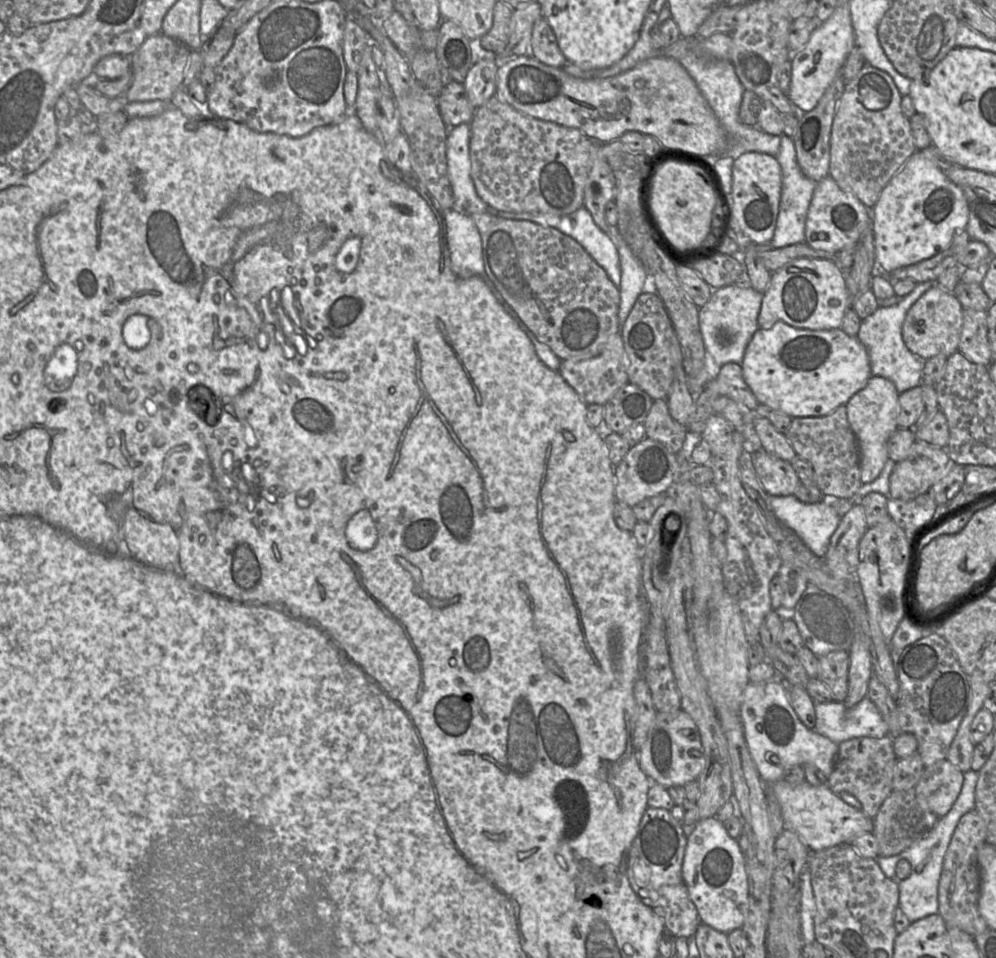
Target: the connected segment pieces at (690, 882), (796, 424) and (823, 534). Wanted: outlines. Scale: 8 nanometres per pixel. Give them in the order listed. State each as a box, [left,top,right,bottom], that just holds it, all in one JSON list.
[[682,816,749,934],[784,405,862,499],[768,495,842,558]]

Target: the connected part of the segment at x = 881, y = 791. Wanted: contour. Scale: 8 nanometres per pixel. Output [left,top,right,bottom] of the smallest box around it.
[827,737,898,820]

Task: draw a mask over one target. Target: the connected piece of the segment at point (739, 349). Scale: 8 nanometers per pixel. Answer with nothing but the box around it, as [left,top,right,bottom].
[699,284,763,375]

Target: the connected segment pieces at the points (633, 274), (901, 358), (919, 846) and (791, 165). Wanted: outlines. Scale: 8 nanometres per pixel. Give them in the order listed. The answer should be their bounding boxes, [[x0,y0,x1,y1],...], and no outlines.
[[603,226,651,329],[857,282,934,393],[898,769,978,922],[770,134,818,248]]

